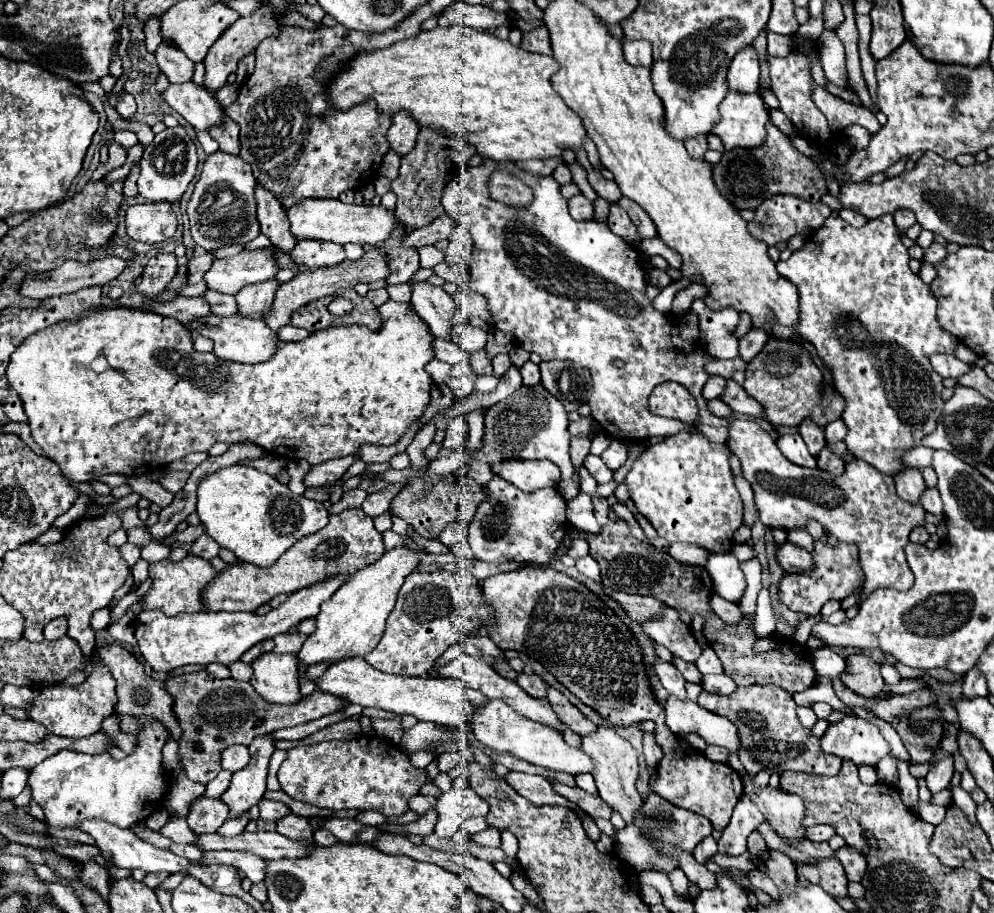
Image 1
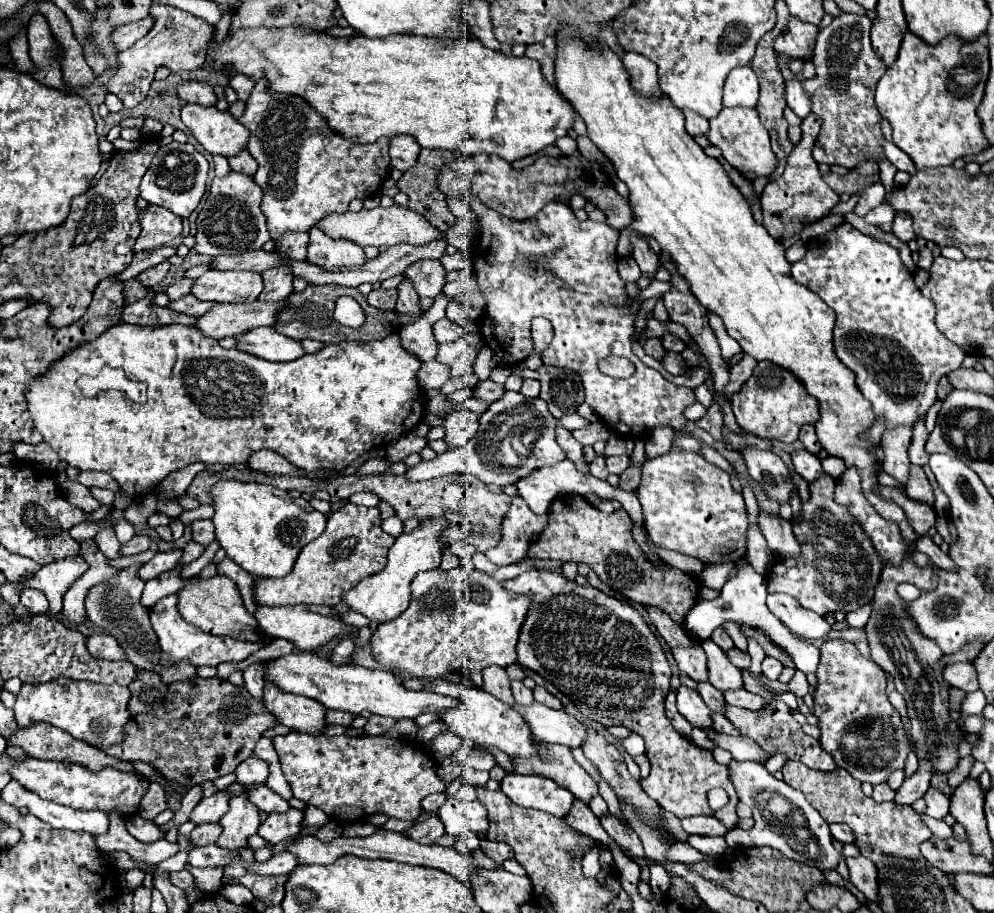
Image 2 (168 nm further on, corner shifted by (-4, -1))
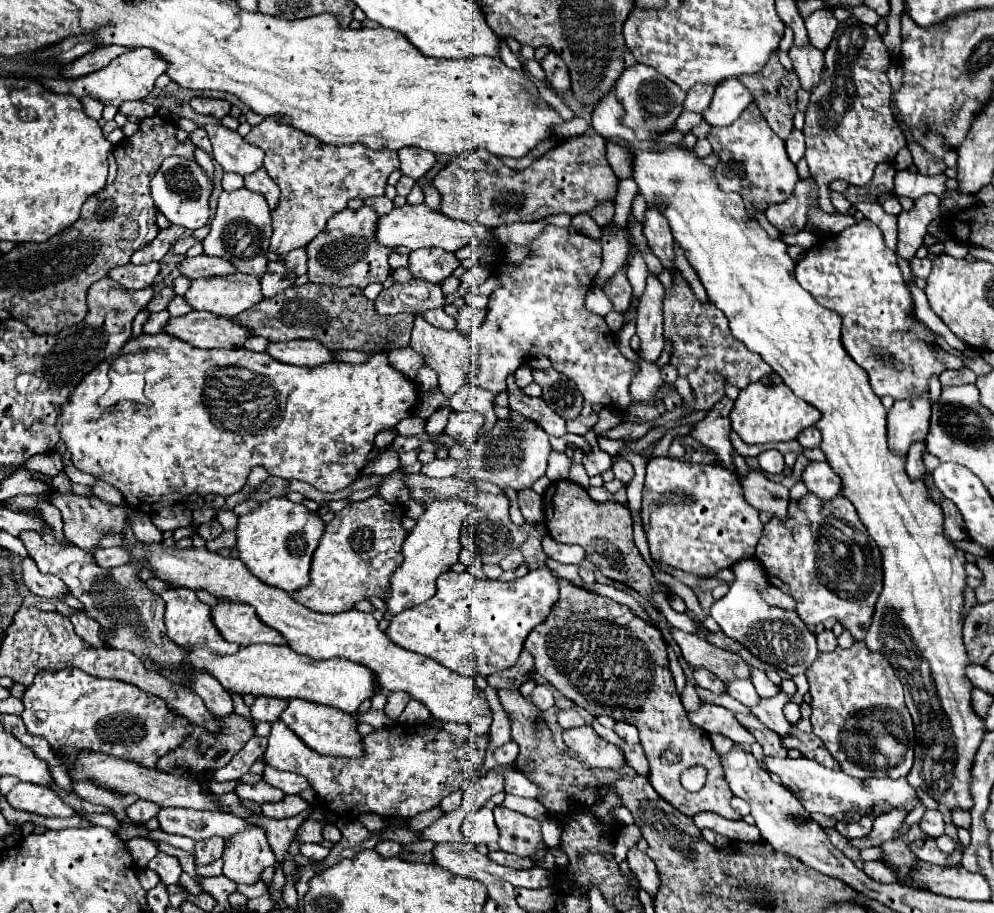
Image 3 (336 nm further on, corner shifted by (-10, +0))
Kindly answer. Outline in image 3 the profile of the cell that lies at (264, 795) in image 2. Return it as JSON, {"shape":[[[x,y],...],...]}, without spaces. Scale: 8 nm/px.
{"shape":[[[262,779],[262,781],[258,781],[258,783],[238,783],[236,795],[238,795],[240,799],[250,799],[250,801],[256,801],[256,803],[262,805],[262,803],[266,803],[266,801],[270,801],[270,803],[280,801],[284,793],[278,791],[278,789],[274,789],[274,787],[270,787],[270,785]]]}

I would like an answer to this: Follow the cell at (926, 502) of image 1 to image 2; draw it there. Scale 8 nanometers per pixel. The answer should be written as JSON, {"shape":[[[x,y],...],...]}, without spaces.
{"shape":[[[912,466],[912,480],[906,488],[906,494],[918,502],[926,502],[934,506],[934,488],[920,466]]]}

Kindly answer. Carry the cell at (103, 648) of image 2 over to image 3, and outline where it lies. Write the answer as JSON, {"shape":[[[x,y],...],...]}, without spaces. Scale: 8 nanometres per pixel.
{"shape":[[[84,611],[72,613],[68,619],[72,621],[74,631],[76,631],[78,635],[82,635],[84,641],[88,641],[88,643],[94,645],[94,647],[104,647],[102,641],[100,641],[100,625],[98,625],[94,619],[90,619]]]}

